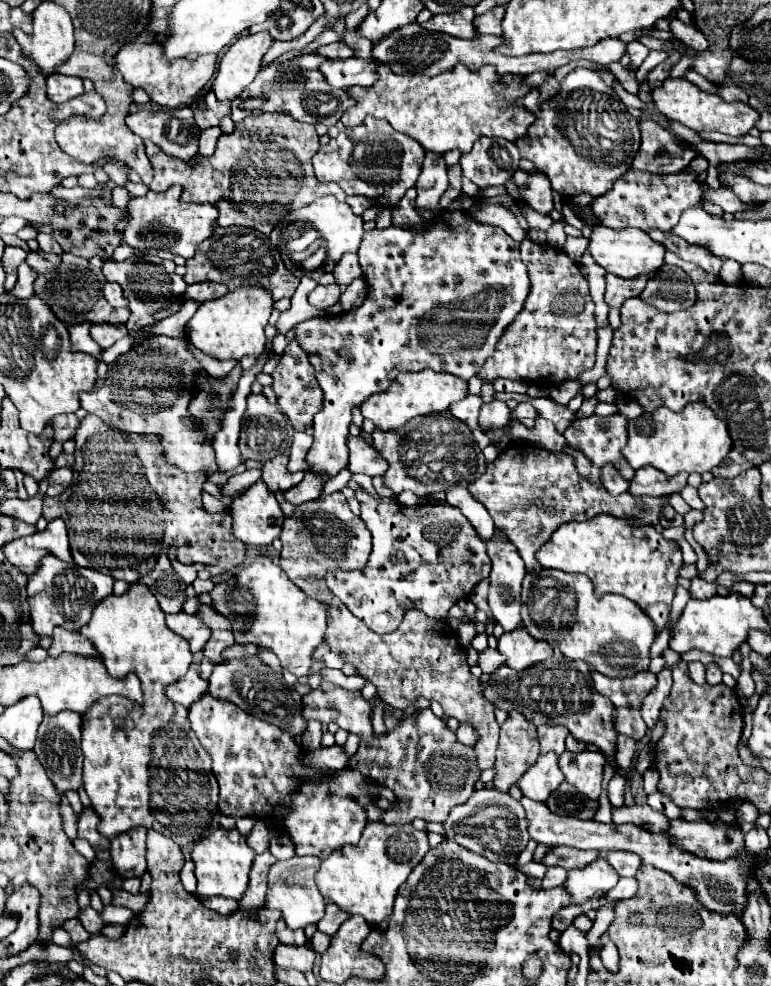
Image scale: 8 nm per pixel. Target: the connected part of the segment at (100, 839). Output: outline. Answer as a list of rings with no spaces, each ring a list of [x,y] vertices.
[[[86,808],[80,816],[80,822],[78,822],[78,838],[86,840],[96,852],[98,850],[108,850],[110,848],[110,840],[104,838],[96,828],[98,828],[98,814],[94,814],[92,808]]]

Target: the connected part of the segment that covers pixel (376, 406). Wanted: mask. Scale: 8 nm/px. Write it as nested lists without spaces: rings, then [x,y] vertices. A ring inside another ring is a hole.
[[[422,370],[422,372],[404,372],[392,386],[364,402],[360,406],[362,416],[372,420],[380,430],[400,430],[410,418],[416,416],[430,416],[440,414],[450,408],[452,402],[462,400],[468,394],[468,382],[462,378],[456,378],[446,372],[434,372],[434,370]]]

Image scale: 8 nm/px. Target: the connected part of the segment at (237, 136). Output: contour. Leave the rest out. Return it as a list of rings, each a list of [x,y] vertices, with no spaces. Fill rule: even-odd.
[[[282,112],[262,114],[260,118],[260,122],[256,120],[254,132],[244,128],[244,122],[236,124],[236,132],[228,134],[228,138],[220,138],[216,154],[196,166],[188,166],[184,160],[172,158],[156,144],[146,142],[146,154],[154,166],[154,180],[150,190],[164,192],[172,184],[180,184],[184,188],[184,200],[214,204],[218,208],[218,226],[246,226],[262,234],[270,234],[272,228],[280,222],[278,218],[284,212],[274,212],[276,208],[296,210],[320,196],[332,194],[332,186],[320,184],[314,176],[312,156],[320,148],[314,126],[302,124]],[[268,176],[280,178],[282,182],[254,182],[254,178],[264,180]]]

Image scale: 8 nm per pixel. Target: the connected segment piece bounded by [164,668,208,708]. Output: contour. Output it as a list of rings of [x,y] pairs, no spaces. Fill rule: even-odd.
[[[190,668],[188,674],[186,674],[184,678],[180,678],[178,682],[170,684],[170,686],[164,690],[164,694],[166,694],[172,702],[190,708],[190,704],[194,704],[194,702],[206,692],[206,688],[208,688],[208,682],[200,678],[200,674],[198,674],[196,668]]]

